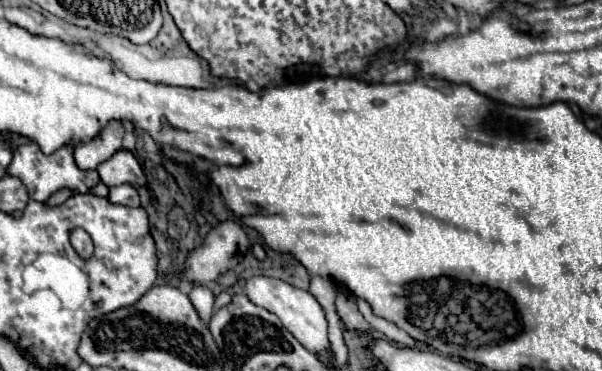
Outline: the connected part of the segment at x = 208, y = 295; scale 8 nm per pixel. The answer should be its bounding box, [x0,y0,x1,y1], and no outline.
[188,285,214,323]

